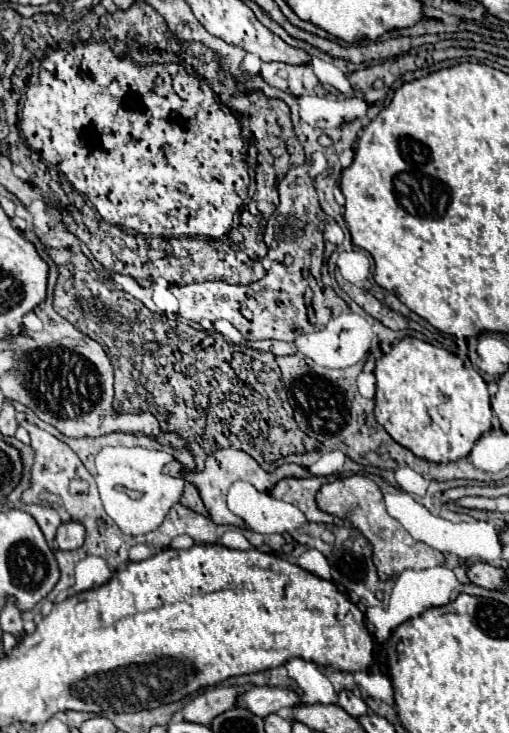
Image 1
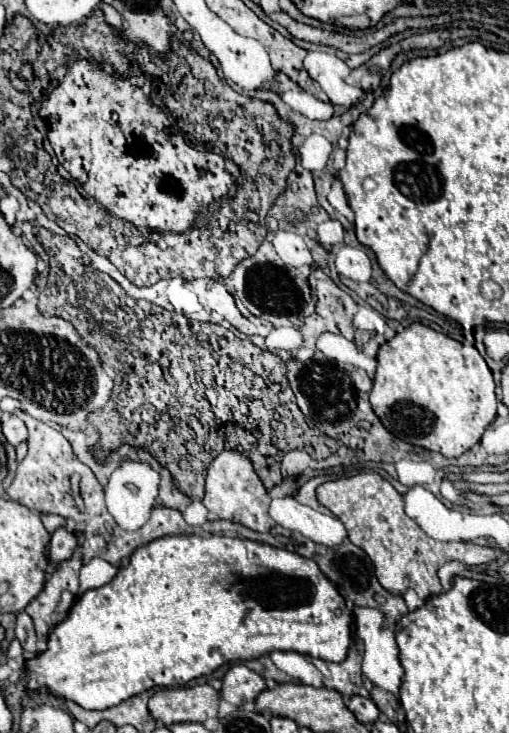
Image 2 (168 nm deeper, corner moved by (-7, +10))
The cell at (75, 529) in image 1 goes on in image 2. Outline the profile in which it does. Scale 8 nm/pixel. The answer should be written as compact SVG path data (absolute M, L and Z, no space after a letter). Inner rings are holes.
M59 528L51 534L49 542L49 562L59 564L63 560L69 560L73 550L77 548L77 536L67 532L65 528Z

